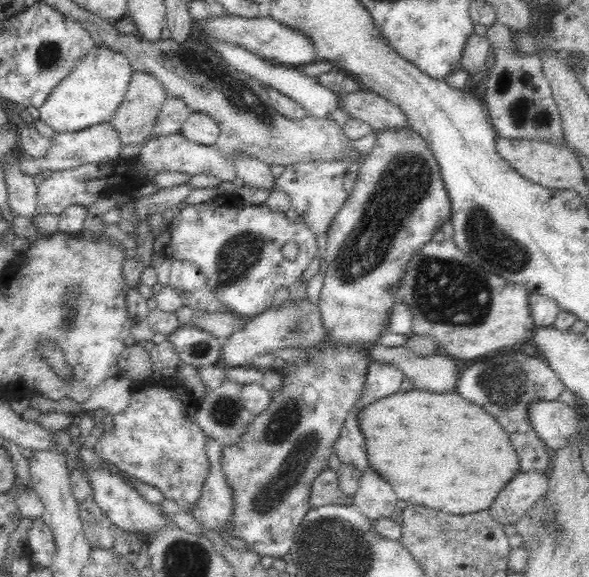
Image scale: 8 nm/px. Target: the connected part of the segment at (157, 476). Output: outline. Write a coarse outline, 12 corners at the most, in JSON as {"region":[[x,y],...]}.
{"region":[[134,386],[94,451],[191,512],[209,474],[195,399]]}

